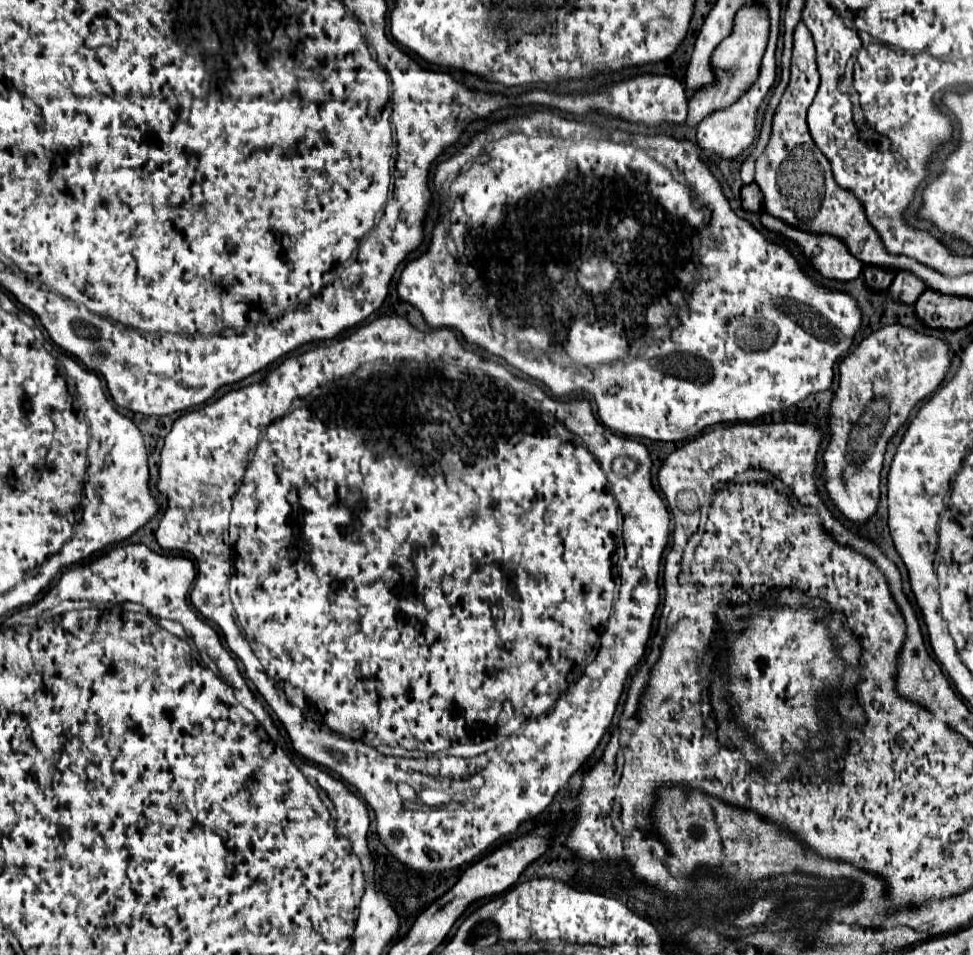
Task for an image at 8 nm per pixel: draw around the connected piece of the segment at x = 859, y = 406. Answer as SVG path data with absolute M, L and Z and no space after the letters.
M891 324L867 336L841 366L839 390L831 402L831 444L825 452L825 488L835 506L853 522L865 522L879 502L879 478L889 438L913 406L937 390L951 368L947 340Z

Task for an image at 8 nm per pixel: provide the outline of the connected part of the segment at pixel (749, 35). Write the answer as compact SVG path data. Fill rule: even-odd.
M747 6L737 12L733 32L711 54L711 70L715 72L715 80L711 84L701 86L689 100L689 116L687 116L689 126L699 124L707 114L711 114L711 110L735 102L735 98L739 98L739 94L743 94L743 90L747 90L747 86L755 82L767 46L767 36L769 36L769 18L761 6Z

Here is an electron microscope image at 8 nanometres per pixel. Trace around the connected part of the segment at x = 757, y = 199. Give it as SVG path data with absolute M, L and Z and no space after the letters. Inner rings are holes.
M757 182L745 184L745 186L741 188L741 198L743 198L743 208L745 208L745 210L761 212L761 206L763 206L763 194L761 194Z

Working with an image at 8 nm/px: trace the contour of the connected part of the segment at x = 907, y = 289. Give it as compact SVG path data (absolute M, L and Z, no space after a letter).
M899 270L891 288L889 288L891 296L899 298L903 304L915 304L919 294L923 294L923 290L925 290L925 282L919 280L909 270Z

